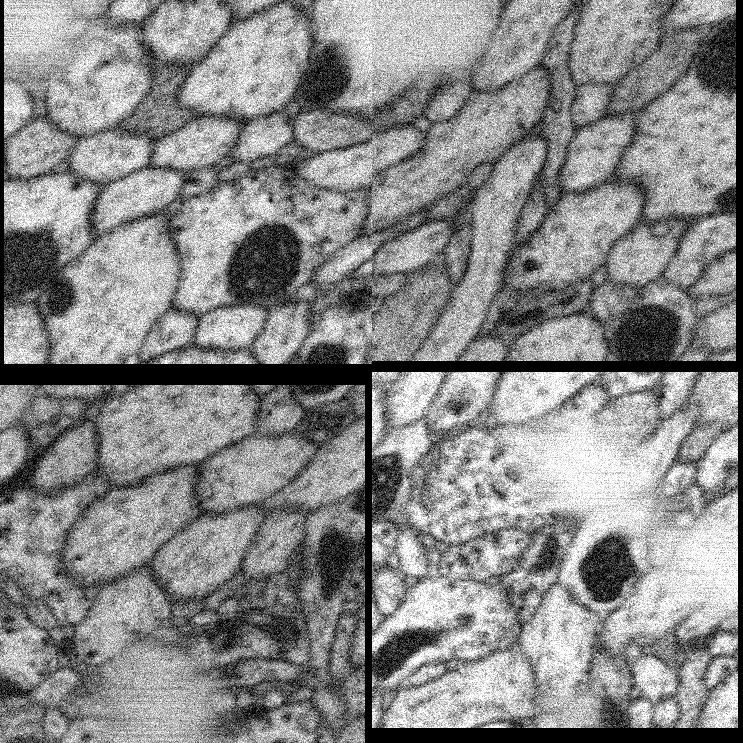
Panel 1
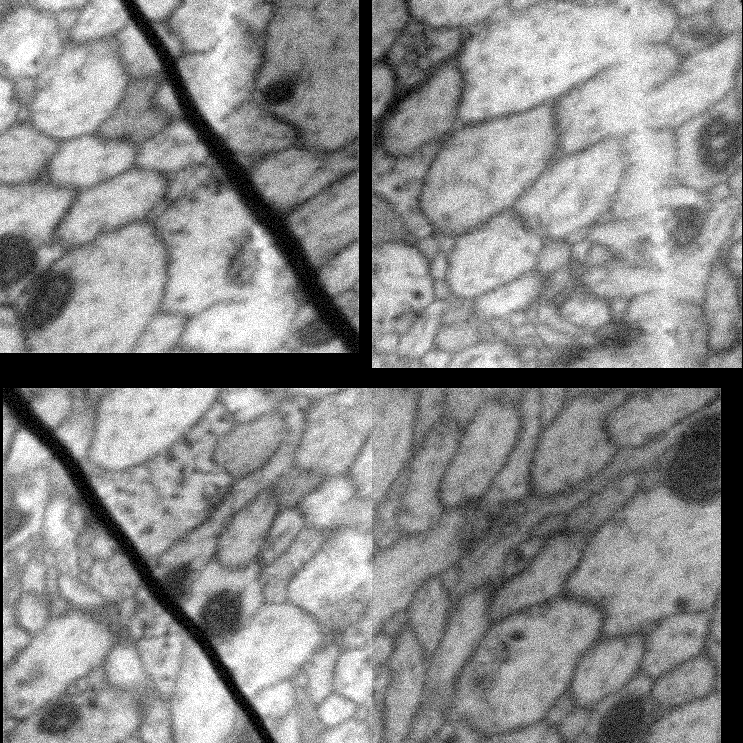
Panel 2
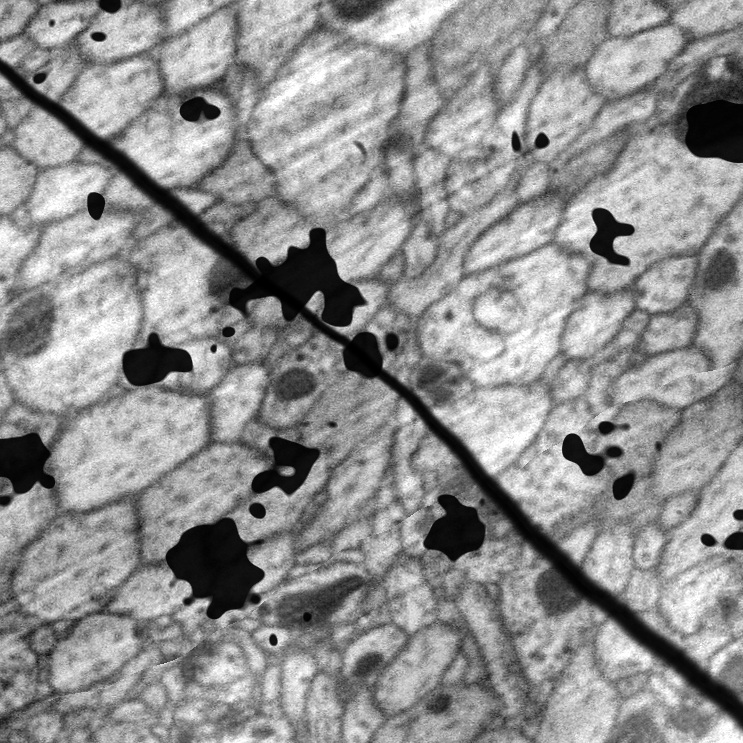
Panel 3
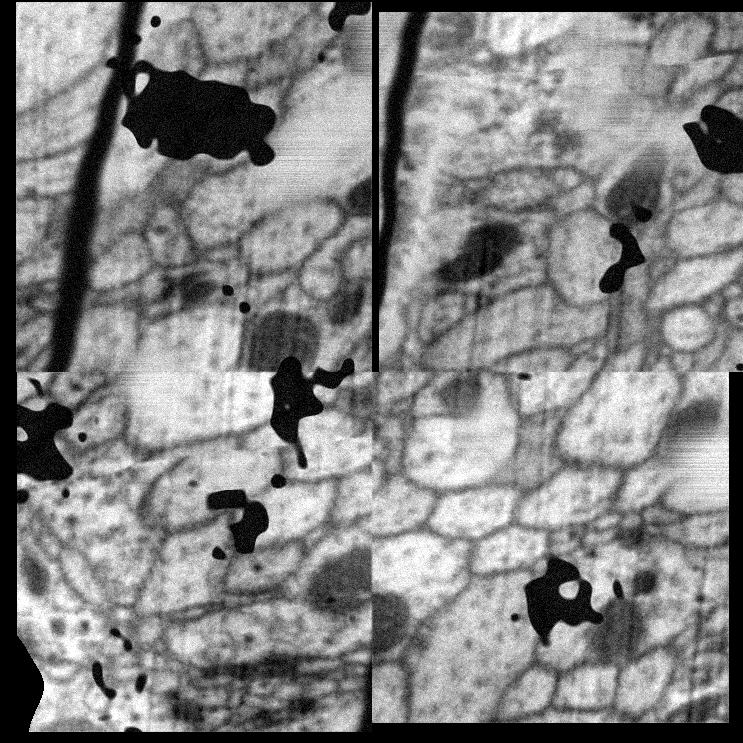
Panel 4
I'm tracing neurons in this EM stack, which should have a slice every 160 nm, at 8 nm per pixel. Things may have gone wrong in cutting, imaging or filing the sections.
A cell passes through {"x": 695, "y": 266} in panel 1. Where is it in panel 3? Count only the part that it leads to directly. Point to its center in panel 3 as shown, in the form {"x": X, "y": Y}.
{"x": 665, "y": 285}

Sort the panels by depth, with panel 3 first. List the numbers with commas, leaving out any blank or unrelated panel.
3, 2, 1, 4

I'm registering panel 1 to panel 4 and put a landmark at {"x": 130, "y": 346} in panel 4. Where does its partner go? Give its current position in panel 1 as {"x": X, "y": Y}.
{"x": 517, "y": 344}

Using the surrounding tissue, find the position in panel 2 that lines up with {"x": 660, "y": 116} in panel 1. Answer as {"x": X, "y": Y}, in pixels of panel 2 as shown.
{"x": 638, "y": 510}

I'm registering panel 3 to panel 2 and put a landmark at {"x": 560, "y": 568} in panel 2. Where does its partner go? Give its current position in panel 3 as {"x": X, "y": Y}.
{"x": 569, "y": 198}

